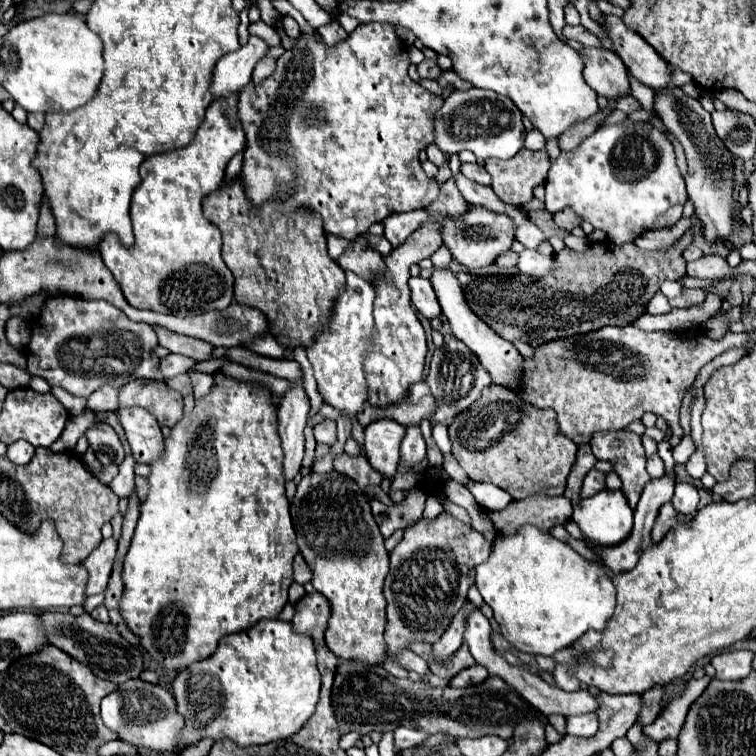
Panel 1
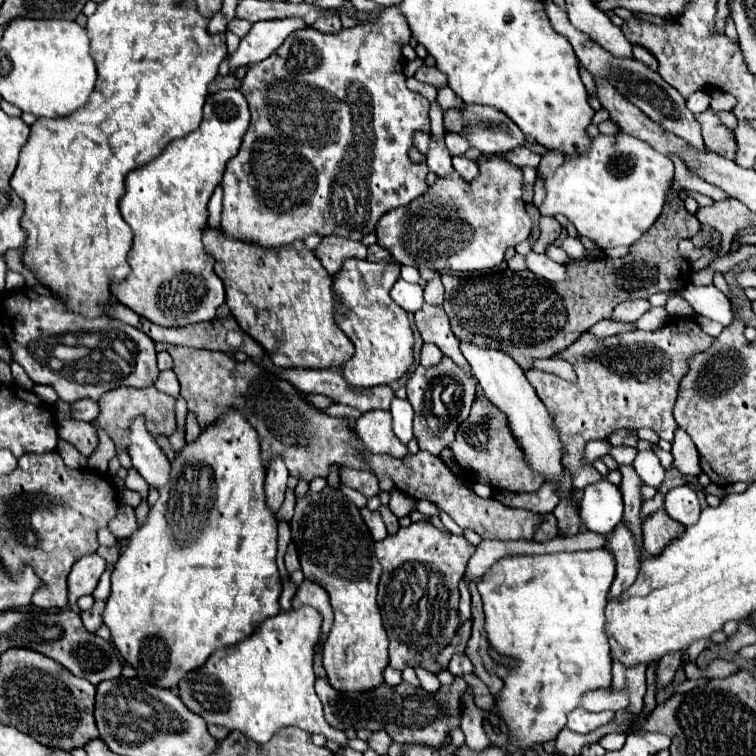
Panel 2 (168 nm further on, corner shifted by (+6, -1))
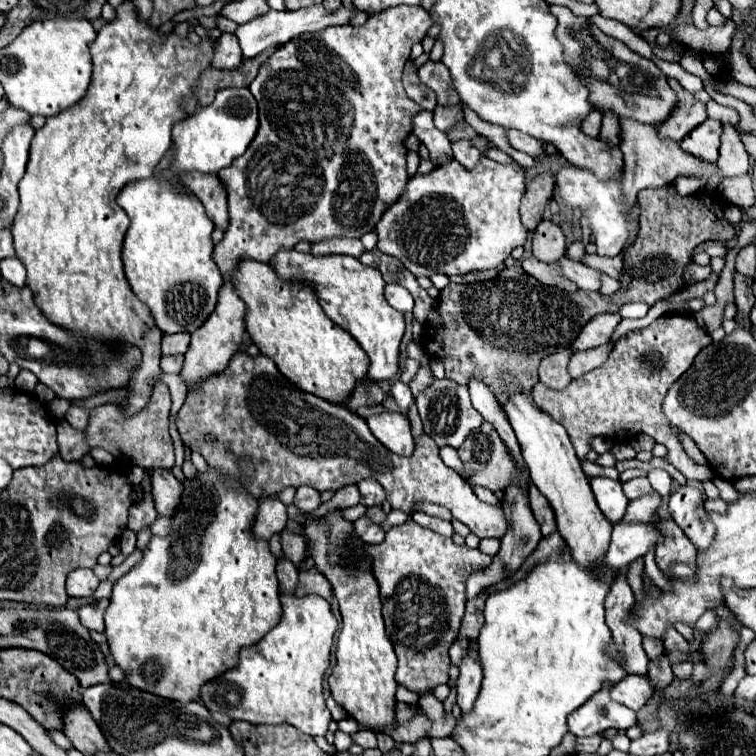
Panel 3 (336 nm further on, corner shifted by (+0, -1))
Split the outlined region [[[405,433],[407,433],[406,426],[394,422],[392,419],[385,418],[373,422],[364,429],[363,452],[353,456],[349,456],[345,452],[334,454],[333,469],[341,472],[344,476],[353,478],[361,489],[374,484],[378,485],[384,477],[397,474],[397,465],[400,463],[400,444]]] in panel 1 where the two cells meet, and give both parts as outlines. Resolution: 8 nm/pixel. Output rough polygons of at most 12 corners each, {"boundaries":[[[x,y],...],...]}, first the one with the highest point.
{"boundaries":[[[406,426],[365,427],[363,453],[377,473],[397,474]],[[363,452],[334,454],[333,469],[353,478],[361,489],[384,478]]]}

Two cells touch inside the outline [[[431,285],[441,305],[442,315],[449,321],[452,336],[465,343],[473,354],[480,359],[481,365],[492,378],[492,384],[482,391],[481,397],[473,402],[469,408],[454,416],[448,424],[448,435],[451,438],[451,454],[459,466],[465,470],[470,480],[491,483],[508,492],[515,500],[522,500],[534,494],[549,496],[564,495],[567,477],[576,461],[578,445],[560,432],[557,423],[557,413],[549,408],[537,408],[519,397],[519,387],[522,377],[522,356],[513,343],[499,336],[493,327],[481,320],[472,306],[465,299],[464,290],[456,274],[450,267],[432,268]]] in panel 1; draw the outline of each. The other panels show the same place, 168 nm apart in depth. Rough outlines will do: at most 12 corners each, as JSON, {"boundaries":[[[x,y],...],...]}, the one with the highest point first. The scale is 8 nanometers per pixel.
{"boundaries":[[[450,267],[431,285],[442,315],[492,383],[519,393],[521,354],[473,312]],[[492,383],[447,426],[470,480],[564,495],[578,445]]]}

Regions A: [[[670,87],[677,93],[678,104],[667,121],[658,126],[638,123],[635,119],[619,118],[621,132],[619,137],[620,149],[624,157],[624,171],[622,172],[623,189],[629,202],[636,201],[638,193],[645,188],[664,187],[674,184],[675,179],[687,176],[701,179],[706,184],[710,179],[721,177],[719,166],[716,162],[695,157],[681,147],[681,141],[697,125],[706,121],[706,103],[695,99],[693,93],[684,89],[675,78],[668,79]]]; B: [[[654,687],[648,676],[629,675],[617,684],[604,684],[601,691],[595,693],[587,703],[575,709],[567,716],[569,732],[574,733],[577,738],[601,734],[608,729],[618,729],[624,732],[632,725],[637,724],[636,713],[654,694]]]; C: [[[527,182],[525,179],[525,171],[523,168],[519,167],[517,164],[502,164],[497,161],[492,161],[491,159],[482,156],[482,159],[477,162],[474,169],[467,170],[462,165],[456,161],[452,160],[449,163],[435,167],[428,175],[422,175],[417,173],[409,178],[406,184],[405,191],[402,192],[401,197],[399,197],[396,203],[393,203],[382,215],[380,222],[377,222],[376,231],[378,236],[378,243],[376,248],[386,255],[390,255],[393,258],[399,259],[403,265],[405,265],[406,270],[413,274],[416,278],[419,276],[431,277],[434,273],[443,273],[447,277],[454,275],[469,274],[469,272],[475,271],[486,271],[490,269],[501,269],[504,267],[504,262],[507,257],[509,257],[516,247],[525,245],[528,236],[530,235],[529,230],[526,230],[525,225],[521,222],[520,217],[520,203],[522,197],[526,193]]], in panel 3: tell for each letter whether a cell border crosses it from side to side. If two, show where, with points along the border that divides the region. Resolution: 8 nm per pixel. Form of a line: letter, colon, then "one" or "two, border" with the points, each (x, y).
A: two, border (657, 126), (656, 129), (663, 136), (668, 136), (679, 142)
B: two, border (611, 685), (609, 687), (609, 695), (634, 712)
C: one

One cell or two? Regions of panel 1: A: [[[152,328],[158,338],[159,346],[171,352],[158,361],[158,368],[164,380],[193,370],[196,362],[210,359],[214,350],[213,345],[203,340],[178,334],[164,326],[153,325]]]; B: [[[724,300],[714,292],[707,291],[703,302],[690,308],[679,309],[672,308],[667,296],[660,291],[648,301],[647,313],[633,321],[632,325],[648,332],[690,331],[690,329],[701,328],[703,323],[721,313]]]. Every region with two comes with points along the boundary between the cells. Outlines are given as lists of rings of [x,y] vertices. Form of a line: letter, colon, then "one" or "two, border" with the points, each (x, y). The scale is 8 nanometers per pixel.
A: two, border (171, 353), (181, 353), (197, 361)
B: two, border (672, 309), (662, 314), (647, 313)

